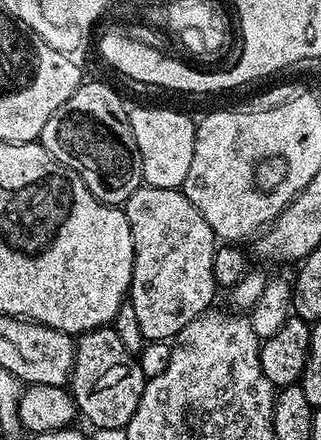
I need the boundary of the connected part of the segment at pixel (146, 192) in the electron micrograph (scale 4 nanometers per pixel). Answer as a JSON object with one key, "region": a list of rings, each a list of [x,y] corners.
{"region":[[[141,186],[138,190],[134,190],[134,194],[130,194],[130,198],[122,207],[126,218],[130,222],[130,234],[134,238],[134,270],[132,271],[130,303],[134,306],[139,329],[144,335],[145,341],[171,341],[182,330],[182,326],[190,326],[190,322],[194,322],[194,318],[198,318],[202,313],[209,311],[213,307],[212,299],[218,295],[218,289],[214,282],[214,254],[218,247],[218,237],[212,231],[212,227],[206,222],[206,218],[202,218],[202,214],[198,214],[194,202],[190,202],[190,198],[186,198],[186,194],[180,188],[150,188]]]}

